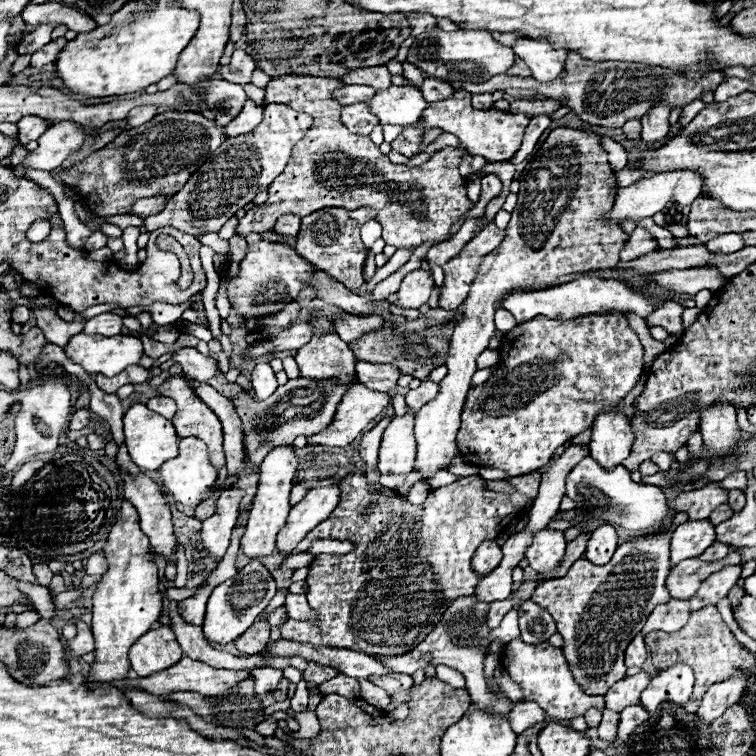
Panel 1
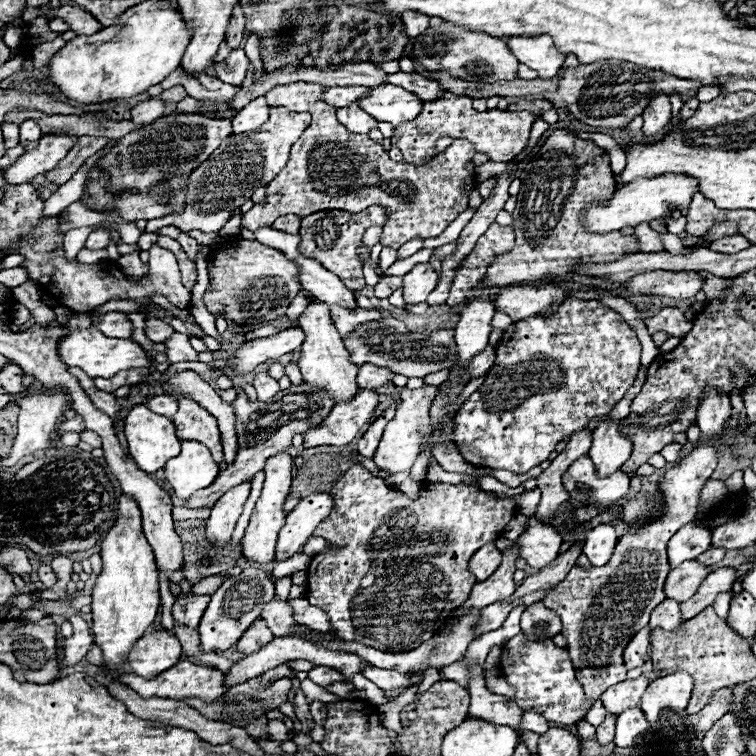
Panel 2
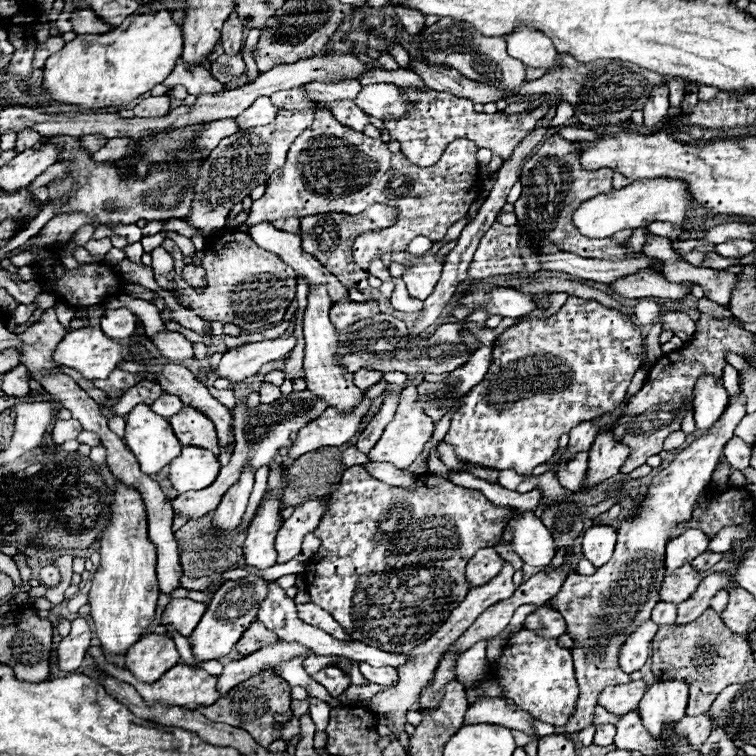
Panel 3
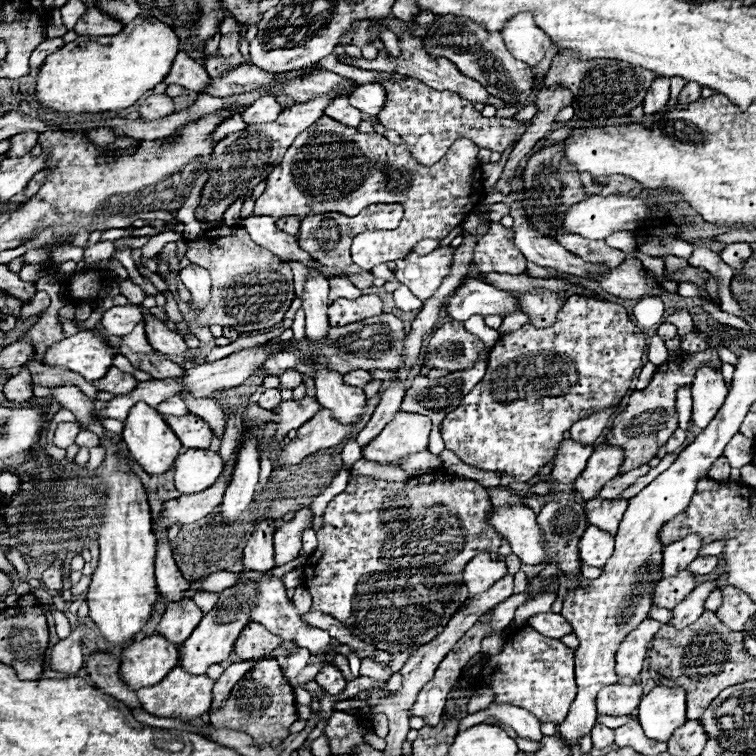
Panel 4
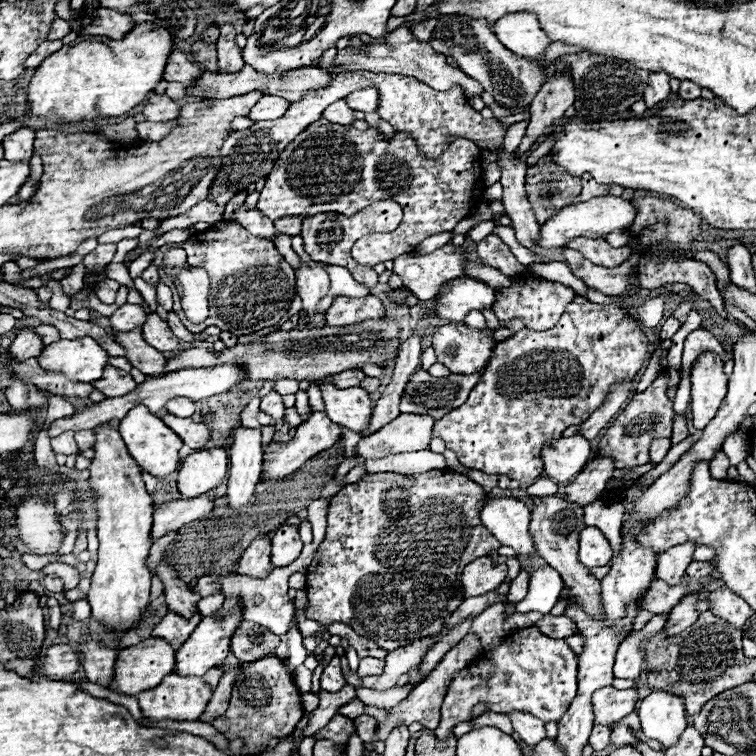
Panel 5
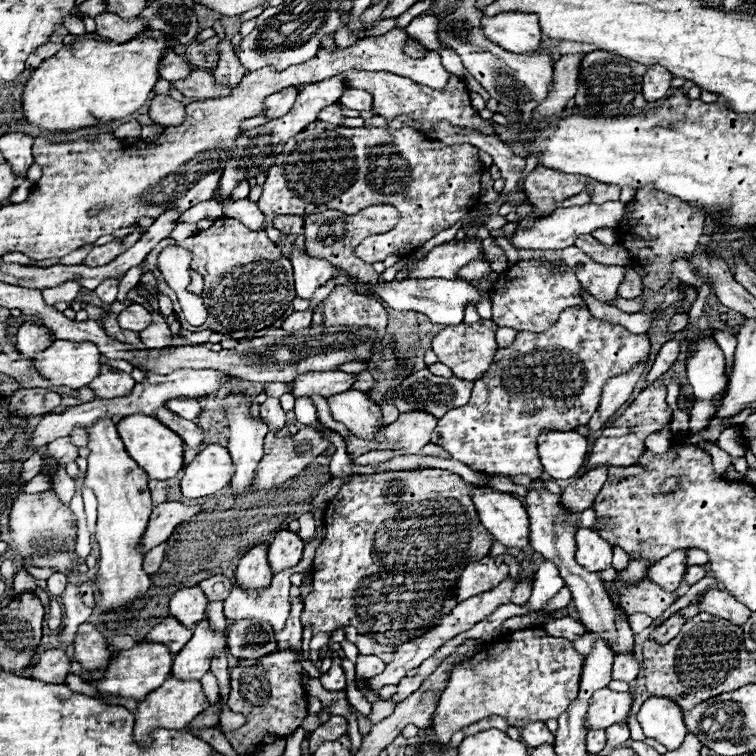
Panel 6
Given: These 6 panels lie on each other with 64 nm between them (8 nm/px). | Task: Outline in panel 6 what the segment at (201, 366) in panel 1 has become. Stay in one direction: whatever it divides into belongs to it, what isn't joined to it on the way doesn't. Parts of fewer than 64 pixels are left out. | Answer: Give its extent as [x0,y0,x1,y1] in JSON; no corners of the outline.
[138,314,174,348]

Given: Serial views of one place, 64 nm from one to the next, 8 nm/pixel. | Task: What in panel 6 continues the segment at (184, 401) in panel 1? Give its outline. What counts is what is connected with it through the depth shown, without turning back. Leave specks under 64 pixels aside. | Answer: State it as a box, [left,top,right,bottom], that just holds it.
[154,408,204,448]

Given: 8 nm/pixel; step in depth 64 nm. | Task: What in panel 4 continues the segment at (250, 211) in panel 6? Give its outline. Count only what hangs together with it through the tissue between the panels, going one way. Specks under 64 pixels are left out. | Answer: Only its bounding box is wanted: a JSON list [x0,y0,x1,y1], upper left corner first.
[244,214,316,268]

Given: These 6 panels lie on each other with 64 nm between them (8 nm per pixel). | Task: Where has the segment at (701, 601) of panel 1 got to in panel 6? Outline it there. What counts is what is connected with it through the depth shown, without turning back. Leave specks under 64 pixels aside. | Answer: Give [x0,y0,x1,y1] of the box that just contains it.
[648,614,686,644]

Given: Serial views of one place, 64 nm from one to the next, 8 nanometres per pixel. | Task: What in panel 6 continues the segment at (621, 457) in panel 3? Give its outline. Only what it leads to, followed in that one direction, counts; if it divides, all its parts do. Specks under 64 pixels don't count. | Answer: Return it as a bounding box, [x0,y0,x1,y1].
[560,466,608,512]

